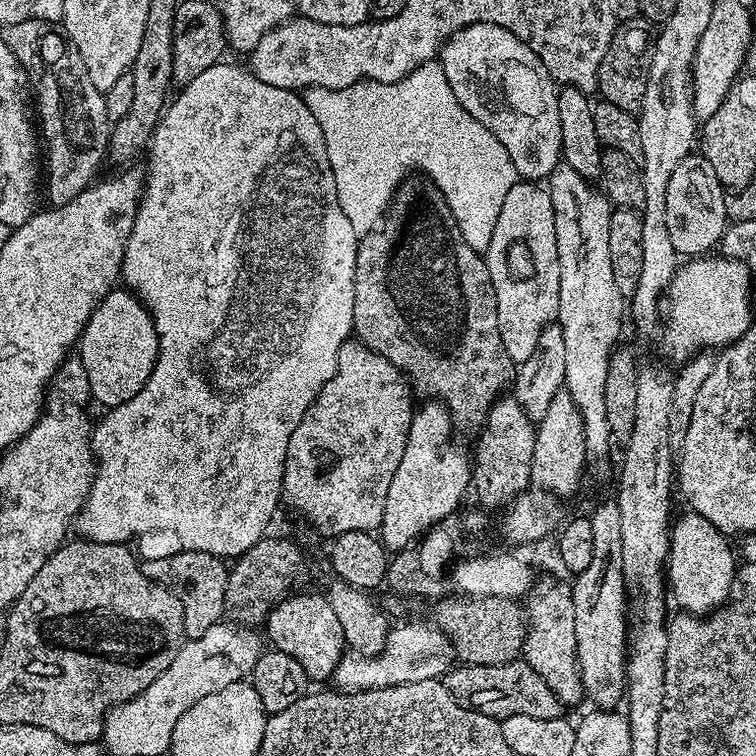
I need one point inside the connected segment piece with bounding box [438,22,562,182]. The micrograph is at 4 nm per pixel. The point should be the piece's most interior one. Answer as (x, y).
(531, 110)

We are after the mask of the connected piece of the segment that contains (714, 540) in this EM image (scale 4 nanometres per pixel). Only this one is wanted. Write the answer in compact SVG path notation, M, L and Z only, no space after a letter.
M684 510L677 520L675 517L668 538L666 584L671 599L673 596L680 607L677 609L702 616L728 603L734 592L738 567L737 553L728 545L728 540L729 537L702 518L702 514Z

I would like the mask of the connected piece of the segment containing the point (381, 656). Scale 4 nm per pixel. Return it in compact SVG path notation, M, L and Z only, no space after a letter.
M431 623L428 624L404 624L401 628L393 627L389 631L388 641L384 649L373 656L344 655L340 659L340 664L336 667L335 687L342 692L365 692L371 688L402 686L406 682L422 682L423 680L435 680L443 677L454 664L452 644L449 642L446 633L441 632Z

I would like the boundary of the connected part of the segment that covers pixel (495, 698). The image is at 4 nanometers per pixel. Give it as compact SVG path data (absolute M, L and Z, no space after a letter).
M523 658L494 666L460 664L447 673L446 683L452 697L465 708L473 708L475 712L493 716L499 721L514 714L526 714L526 718L559 720L566 712L566 706L554 694L554 690L542 682L542 678Z

